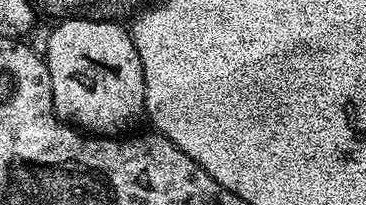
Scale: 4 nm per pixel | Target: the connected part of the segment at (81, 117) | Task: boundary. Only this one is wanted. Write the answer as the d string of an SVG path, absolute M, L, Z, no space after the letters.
M63 19L57 24L58 27L50 35L50 40L46 43L44 58L48 77L52 81L52 101L54 102L54 112L63 123L69 123L83 132L94 137L118 137L129 123L134 123L138 118L143 118L146 109L146 98L144 97L144 69L140 65L140 53L134 44L134 38L129 30L122 23L109 23L108 21L80 21L79 19Z

